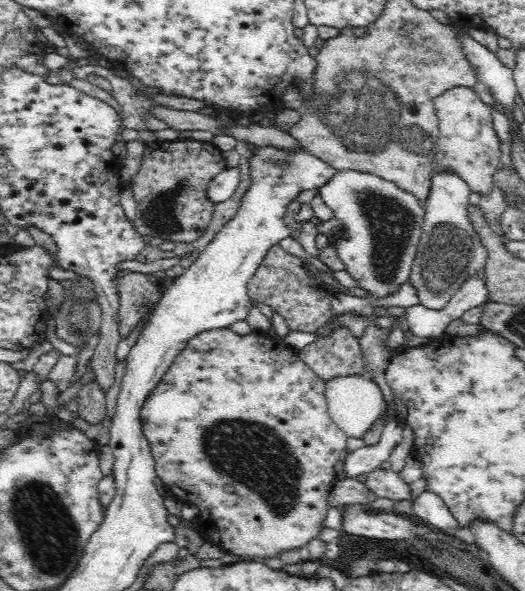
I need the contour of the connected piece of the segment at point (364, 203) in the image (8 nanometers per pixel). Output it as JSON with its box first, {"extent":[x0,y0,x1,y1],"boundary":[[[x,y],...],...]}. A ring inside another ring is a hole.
{"extent":[317,168,423,295],"boundary":[[[352,168],[340,171],[336,169],[336,173],[330,179],[326,179],[326,183],[317,187],[317,192],[326,206],[334,212],[335,217],[343,222],[346,233],[350,236],[338,239],[334,245],[338,257],[344,262],[344,269],[358,281],[357,285],[361,285],[370,293],[384,295],[396,289],[400,281],[408,279],[409,276],[404,275],[408,275],[408,265],[420,239],[418,229],[422,223],[423,205],[418,204],[410,194],[402,192],[402,189],[396,188],[394,184]]]}

